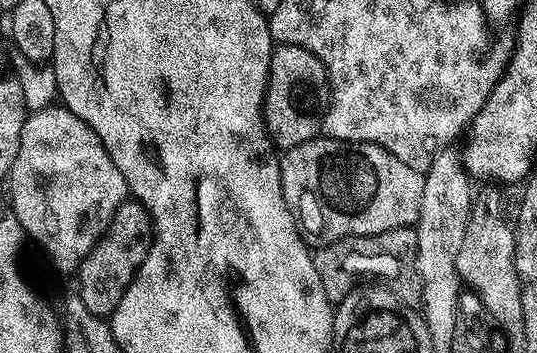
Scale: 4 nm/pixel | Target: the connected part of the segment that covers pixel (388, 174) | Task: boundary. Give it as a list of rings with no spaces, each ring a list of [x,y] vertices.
[[[319,136],[289,147],[285,154],[281,159],[282,195],[298,219],[298,229],[307,243],[329,244],[342,238],[388,232],[401,226],[413,227],[417,223],[424,196],[423,171],[404,164],[404,160],[396,160],[396,156],[383,146]]]

